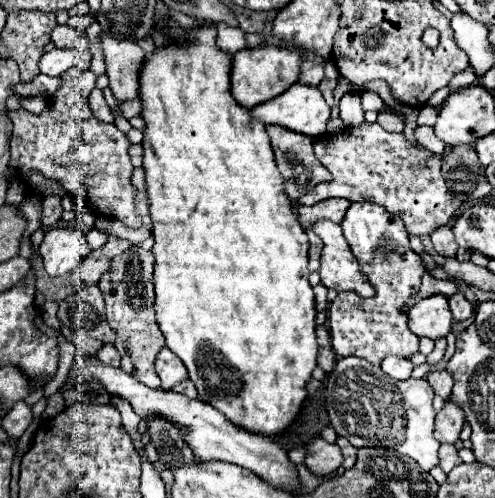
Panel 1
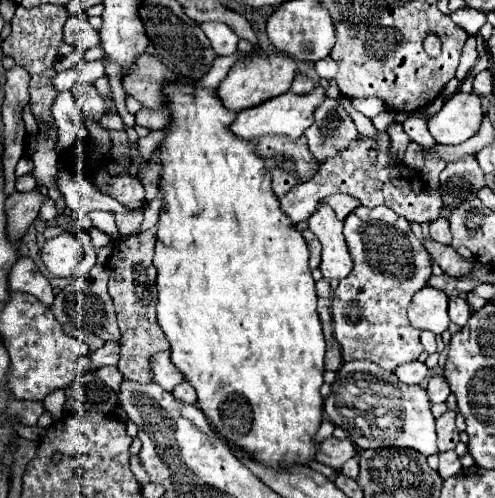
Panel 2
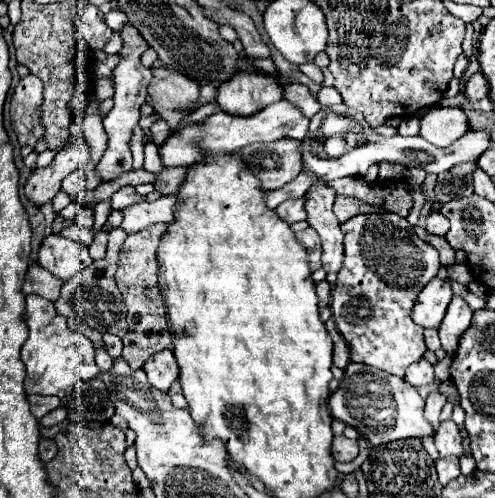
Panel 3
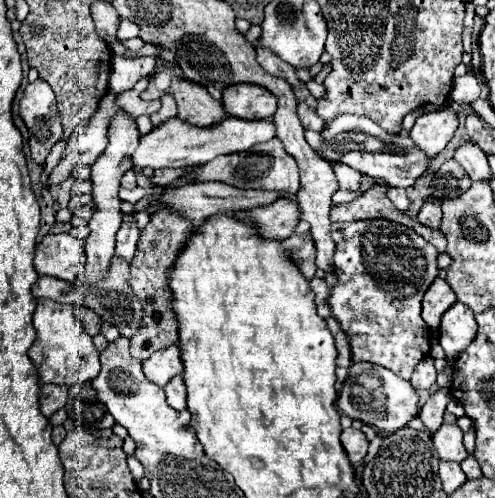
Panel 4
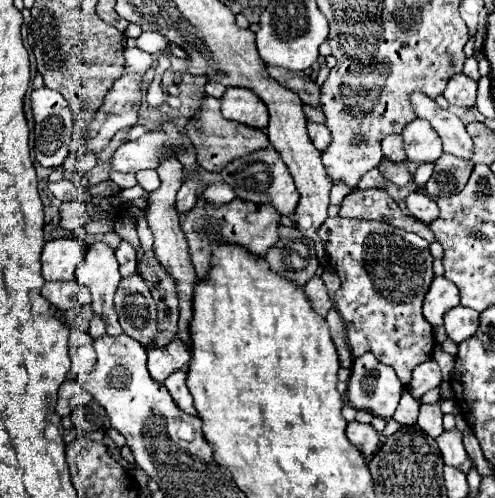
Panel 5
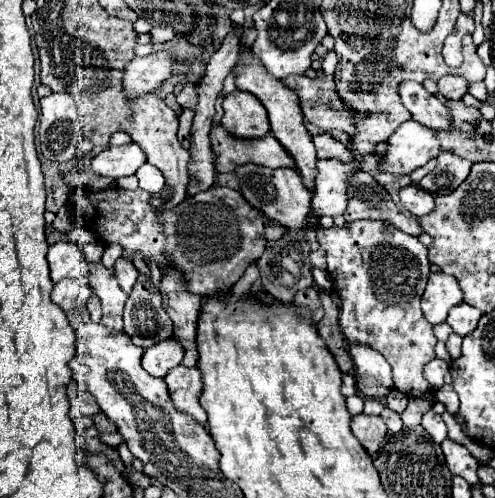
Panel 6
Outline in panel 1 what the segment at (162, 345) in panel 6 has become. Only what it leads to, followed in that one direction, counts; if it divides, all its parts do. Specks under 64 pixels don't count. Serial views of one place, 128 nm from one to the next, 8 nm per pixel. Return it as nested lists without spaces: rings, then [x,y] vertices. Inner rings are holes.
[[[162,348],[160,354],[156,356],[156,372],[162,380],[164,390],[170,390],[174,384],[188,378],[184,362],[180,358],[176,358],[176,354],[168,352],[168,348]]]

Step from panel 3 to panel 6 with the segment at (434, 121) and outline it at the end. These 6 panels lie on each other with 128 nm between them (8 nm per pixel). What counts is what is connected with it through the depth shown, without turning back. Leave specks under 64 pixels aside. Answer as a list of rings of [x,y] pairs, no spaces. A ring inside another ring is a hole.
[[[408,120],[388,138],[388,148],[378,162],[378,168],[380,172],[388,172],[398,178],[410,176],[430,158],[436,158],[438,152],[440,144],[436,144],[432,130],[416,120]]]

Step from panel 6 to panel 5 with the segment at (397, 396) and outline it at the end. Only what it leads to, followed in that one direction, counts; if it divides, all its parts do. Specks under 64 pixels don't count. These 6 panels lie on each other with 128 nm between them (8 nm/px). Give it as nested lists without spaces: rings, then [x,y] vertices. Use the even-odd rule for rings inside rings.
[[[404,389],[398,407],[393,415],[394,420],[405,426],[416,425],[419,406],[419,402],[412,397],[407,389]]]

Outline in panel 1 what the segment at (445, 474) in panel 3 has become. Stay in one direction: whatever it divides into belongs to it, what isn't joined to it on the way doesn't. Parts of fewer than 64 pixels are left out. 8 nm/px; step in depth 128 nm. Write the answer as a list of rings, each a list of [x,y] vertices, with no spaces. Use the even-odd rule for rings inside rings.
[[[442,444],[440,446],[440,452],[438,452],[438,458],[440,458],[440,468],[448,474],[452,468],[456,468],[458,464],[462,464],[460,456],[458,456],[458,450],[452,446],[452,444]]]

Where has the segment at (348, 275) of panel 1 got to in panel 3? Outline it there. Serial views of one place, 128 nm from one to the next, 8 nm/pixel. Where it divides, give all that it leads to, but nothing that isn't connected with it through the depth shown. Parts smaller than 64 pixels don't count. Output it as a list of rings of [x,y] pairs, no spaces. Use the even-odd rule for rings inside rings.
[[[316,180],[304,194],[304,208],[308,212],[308,224],[318,232],[322,240],[322,268],[326,272],[338,272],[342,268],[344,246],[340,222],[332,214],[336,192],[324,180]]]

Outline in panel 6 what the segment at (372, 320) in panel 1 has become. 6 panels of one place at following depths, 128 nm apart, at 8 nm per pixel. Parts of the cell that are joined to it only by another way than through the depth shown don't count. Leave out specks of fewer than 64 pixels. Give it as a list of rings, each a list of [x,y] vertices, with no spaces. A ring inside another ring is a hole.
[[[358,220],[344,228],[318,228],[318,242],[326,250],[326,272],[330,274],[334,292],[340,298],[340,326],[346,338],[376,348],[388,360],[392,366],[394,388],[398,392],[412,398],[430,398],[432,388],[424,378],[424,366],[436,358],[434,346],[438,340],[432,332],[432,324],[420,310],[420,296],[430,274],[426,246],[416,236],[410,236],[390,224],[382,224],[380,220]]]

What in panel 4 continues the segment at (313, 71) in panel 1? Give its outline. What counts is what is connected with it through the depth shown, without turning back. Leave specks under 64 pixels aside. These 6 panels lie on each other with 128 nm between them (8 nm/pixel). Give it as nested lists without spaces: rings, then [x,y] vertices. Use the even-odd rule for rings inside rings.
[[[300,104],[298,106],[298,116],[300,116],[300,122],[302,122],[302,126],[306,128],[306,130],[314,130],[314,132],[322,132],[322,128],[324,128],[324,122],[316,116],[316,112],[312,110],[312,108],[308,108],[306,104]]]

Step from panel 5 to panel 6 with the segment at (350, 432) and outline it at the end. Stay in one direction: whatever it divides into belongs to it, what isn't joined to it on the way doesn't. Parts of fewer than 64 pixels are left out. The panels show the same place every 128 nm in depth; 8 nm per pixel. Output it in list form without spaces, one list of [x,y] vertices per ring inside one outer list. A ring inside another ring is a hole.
[[[364,412],[356,414],[352,416],[352,432],[360,440],[360,444],[368,450],[368,454],[376,458],[386,436],[384,420],[380,416],[368,416]]]

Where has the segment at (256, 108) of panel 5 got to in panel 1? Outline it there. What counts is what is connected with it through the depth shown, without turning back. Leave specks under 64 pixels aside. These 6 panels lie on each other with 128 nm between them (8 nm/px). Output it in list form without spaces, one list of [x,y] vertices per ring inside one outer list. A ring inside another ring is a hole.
[[[276,46],[244,48],[232,56],[232,70],[230,70],[232,88],[230,88],[230,92],[242,108],[252,110],[254,106],[286,92],[292,84],[296,84],[298,74],[300,74],[300,54],[296,50],[276,48]]]

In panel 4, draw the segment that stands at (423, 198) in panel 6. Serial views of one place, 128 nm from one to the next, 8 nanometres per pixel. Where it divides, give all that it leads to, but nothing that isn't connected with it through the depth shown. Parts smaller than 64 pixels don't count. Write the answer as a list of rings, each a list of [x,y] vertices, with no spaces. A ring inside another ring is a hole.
[[[434,200],[424,202],[424,206],[418,212],[418,222],[424,226],[430,226],[430,228],[438,228],[440,218],[442,218],[442,210],[440,210],[440,204]]]

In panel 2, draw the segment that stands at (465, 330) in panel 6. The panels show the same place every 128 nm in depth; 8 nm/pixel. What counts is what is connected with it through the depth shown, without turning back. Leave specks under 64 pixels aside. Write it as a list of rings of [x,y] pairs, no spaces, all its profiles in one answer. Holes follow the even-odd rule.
[[[450,296],[450,306],[448,306],[448,316],[454,324],[458,326],[466,326],[468,318],[470,318],[470,306],[464,298],[458,296]]]

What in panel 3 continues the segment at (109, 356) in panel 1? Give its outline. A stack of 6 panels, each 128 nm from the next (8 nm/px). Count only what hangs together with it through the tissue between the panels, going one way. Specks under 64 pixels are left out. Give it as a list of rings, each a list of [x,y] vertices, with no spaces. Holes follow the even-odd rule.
[[[104,332],[104,346],[112,358],[118,358],[122,354],[122,340],[112,332]]]

